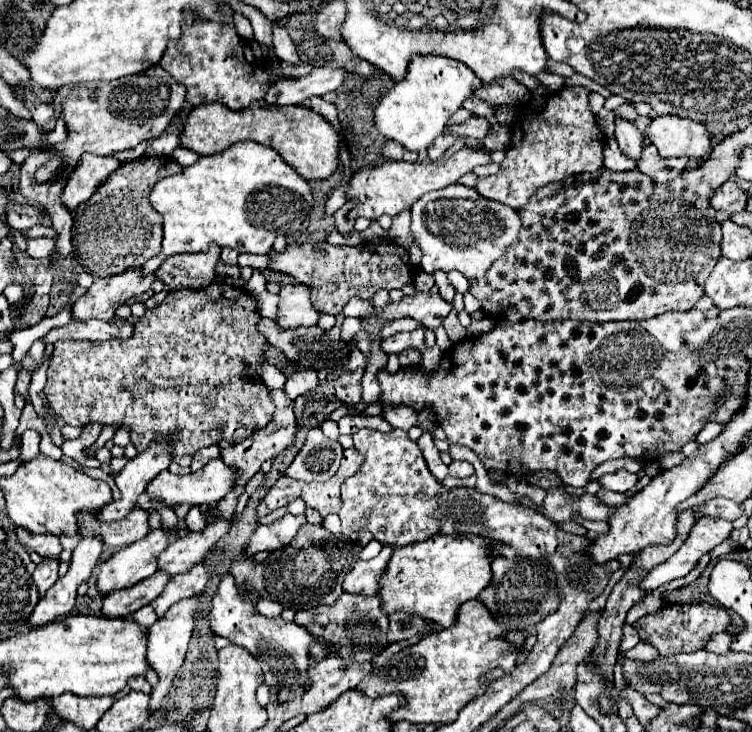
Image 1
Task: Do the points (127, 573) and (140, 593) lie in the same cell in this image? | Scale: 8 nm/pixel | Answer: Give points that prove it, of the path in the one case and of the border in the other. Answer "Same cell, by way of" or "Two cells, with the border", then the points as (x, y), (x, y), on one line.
Two cells, with the border (101, 598), (107, 597), (117, 590), (132, 588), (141, 580), (150, 578), (157, 570)

